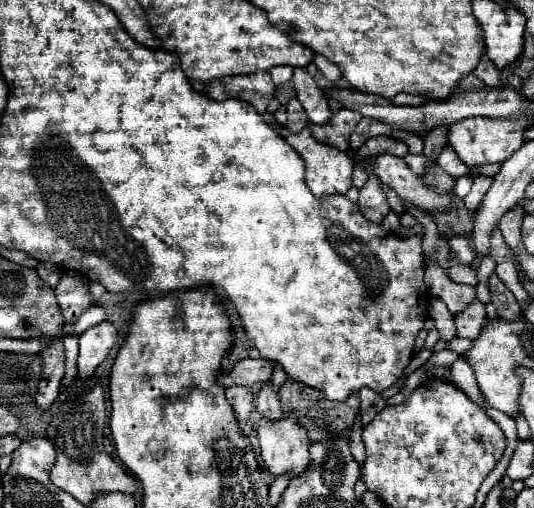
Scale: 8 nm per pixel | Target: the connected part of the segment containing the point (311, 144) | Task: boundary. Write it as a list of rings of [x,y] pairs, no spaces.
[[[275,124],[281,132],[283,132],[283,136],[285,136],[285,140],[301,154],[301,158],[305,160],[305,180],[307,180],[307,186],[309,186],[309,190],[319,198],[319,196],[323,196],[323,194],[345,194],[347,190],[349,190],[349,186],[351,186],[351,172],[353,172],[353,160],[345,154],[345,152],[341,152],[341,150],[337,150],[335,146],[331,146],[331,144],[325,144],[325,142],[319,142],[319,140],[315,140],[315,136],[311,134],[311,128],[309,128],[309,124],[297,134],[297,132],[291,132],[287,126],[281,126],[281,124]]]

